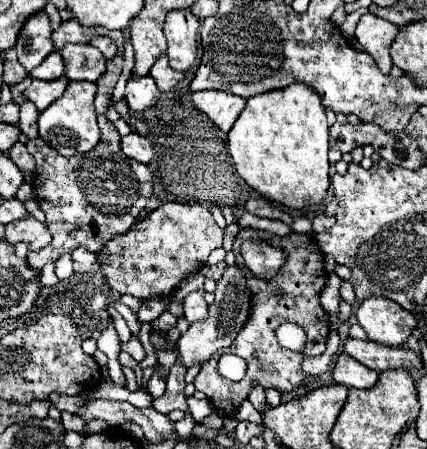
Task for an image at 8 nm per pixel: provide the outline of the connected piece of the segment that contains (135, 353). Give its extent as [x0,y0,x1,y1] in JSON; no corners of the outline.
[121,337,145,362]

